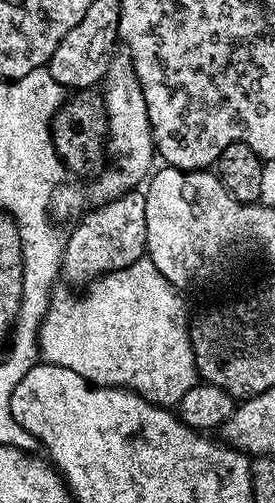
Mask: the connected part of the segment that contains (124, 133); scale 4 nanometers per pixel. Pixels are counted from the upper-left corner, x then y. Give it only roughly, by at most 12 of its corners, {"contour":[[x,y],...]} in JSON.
{"contour":[[117,55],[103,78],[106,168],[93,205],[136,190],[155,162],[133,62]]}

